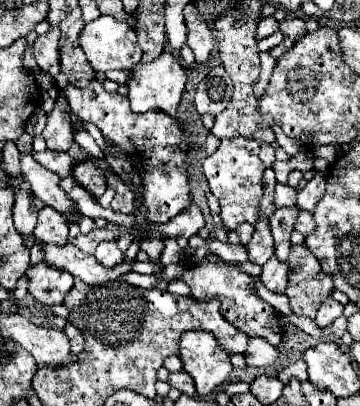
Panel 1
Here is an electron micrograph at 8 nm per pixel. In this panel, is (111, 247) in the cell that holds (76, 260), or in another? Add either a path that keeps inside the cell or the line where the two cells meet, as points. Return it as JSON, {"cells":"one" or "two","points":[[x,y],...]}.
{"cells":"two","points":[[95,255],[98,265],[105,266],[105,268],[114,268],[115,266],[117,266],[117,264],[120,264],[122,261],[124,261]]}

